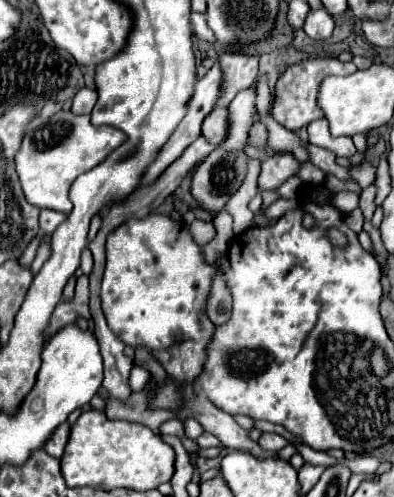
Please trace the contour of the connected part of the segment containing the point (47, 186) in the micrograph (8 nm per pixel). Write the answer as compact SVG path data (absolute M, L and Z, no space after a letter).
M58 111L48 119L48 123L26 133L16 153L16 171L26 199L40 209L72 207L72 203L68 201L68 191L74 179L102 163L124 141L126 135L122 135L122 131L118 131L116 127L94 127L90 123L90 115Z

